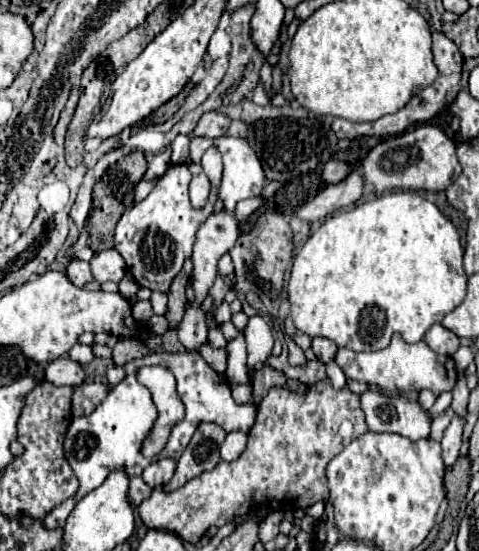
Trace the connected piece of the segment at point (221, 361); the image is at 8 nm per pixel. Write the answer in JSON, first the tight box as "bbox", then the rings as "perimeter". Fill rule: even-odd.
{"bbox":[199,343,227,375],"perimeter":[[[203,343],[199,347],[199,353],[211,365],[213,371],[217,371],[219,375],[225,375],[225,371],[227,371],[227,349],[225,347],[215,349],[215,347],[211,347],[211,343]]]}

